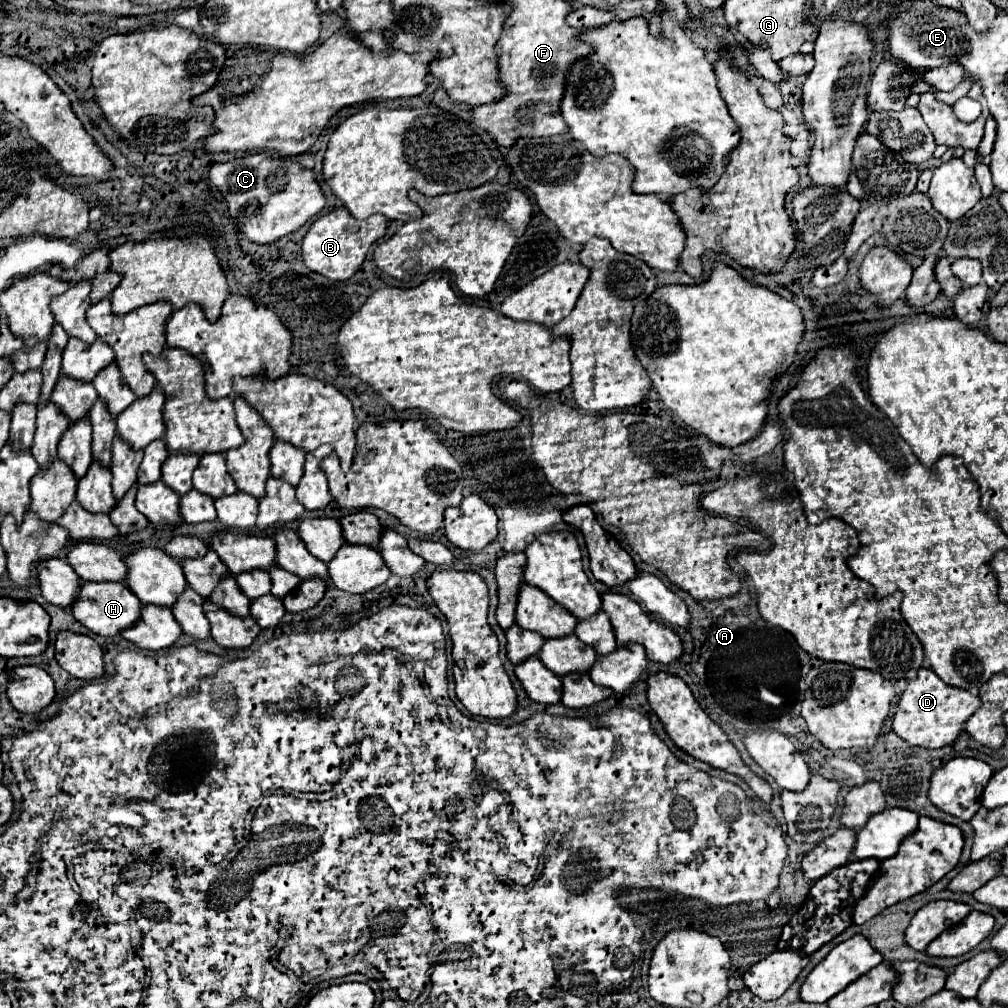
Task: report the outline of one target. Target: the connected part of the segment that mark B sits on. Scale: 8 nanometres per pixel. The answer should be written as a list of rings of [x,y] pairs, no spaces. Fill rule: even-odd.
[[[346,207],[332,209],[328,215],[318,217],[308,229],[308,233],[302,241],[304,265],[310,271],[320,273],[328,279],[346,281],[360,269],[370,245],[376,243],[378,239],[382,239],[384,233],[386,233],[386,217],[384,215],[370,215],[366,221],[356,221],[348,213]]]

